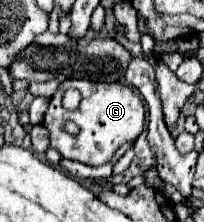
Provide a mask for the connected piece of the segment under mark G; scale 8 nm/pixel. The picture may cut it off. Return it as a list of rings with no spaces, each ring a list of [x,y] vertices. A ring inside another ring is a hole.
[[[64,80],[58,86],[56,94],[52,96],[42,124],[50,132],[50,144],[62,154],[62,158],[70,158],[90,166],[100,166],[110,162],[120,146],[124,146],[126,142],[134,142],[142,134],[144,118],[146,118],[146,110],[142,106],[140,96],[132,88],[120,82],[102,84],[92,80]],[[70,88],[76,88],[82,94],[82,102],[78,110],[66,110],[62,106],[62,96]],[[66,122],[76,122],[80,132],[78,134],[64,132]]]

